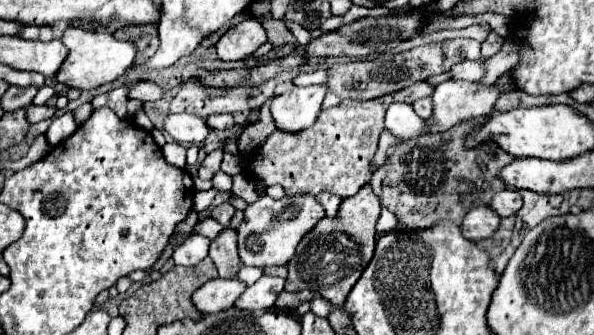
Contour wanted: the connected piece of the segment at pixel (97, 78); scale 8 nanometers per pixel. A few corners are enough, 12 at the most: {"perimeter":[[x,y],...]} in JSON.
{"perimeter":[[67,27],[57,81],[95,89],[119,79],[137,47]]}

